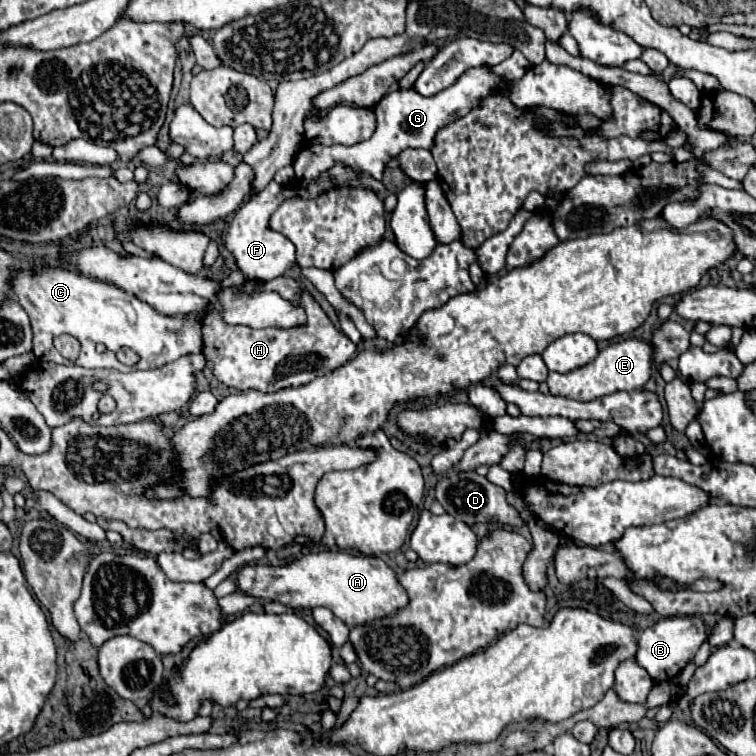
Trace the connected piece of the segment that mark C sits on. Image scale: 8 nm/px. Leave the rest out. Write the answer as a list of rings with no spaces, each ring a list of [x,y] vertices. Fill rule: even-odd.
[[[50,267],[44,273],[30,273],[30,271],[14,271],[14,295],[18,299],[18,303],[22,305],[22,309],[28,313],[30,323],[32,323],[32,331],[34,331],[34,355],[40,361],[52,361],[52,363],[62,363],[66,365],[66,359],[56,351],[54,347],[54,337],[68,333],[72,337],[76,337],[82,343],[82,351],[80,357],[76,361],[76,365],[80,367],[112,367],[118,371],[130,371],[130,369],[158,369],[166,363],[172,363],[184,355],[192,355],[192,353],[202,353],[204,349],[204,339],[202,339],[202,325],[200,321],[196,321],[194,317],[164,317],[158,315],[158,311],[154,311],[150,305],[142,303],[140,299],[134,299],[132,295],[126,295],[126,291],[118,289],[118,287],[110,287],[110,283],[98,283],[94,279],[86,279],[78,273],[66,271],[66,269],[56,269]],[[96,343],[104,343],[108,347],[108,351],[102,353],[94,353]],[[120,347],[130,347],[140,355],[140,363],[134,367],[126,367],[120,365],[120,361],[116,359],[116,351]]]

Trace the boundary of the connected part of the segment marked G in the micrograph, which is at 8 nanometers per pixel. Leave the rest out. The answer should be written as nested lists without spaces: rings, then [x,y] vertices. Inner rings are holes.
[[[476,67],[466,71],[452,87],[440,91],[434,97],[422,97],[414,89],[408,89],[408,91],[396,89],[384,95],[382,101],[374,107],[378,127],[368,141],[356,143],[354,147],[322,147],[318,143],[304,147],[294,159],[296,181],[300,187],[308,187],[312,181],[318,181],[320,175],[330,171],[334,165],[350,167],[356,175],[368,175],[380,181],[388,159],[396,157],[406,147],[430,149],[438,129],[442,129],[452,119],[458,119],[458,115],[466,115],[466,111],[470,111],[486,95],[490,95],[494,87],[506,87],[506,83],[502,83],[502,79],[498,79],[488,67]]]

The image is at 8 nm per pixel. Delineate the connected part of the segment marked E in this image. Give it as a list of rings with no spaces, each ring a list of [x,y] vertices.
[[[624,339],[618,343],[606,345],[594,361],[590,361],[584,367],[578,367],[570,373],[550,373],[548,375],[548,387],[552,395],[562,395],[568,399],[578,399],[578,401],[590,401],[598,399],[608,393],[616,391],[632,391],[632,389],[642,389],[646,381],[652,375],[652,357],[654,357],[654,345],[644,339]]]

